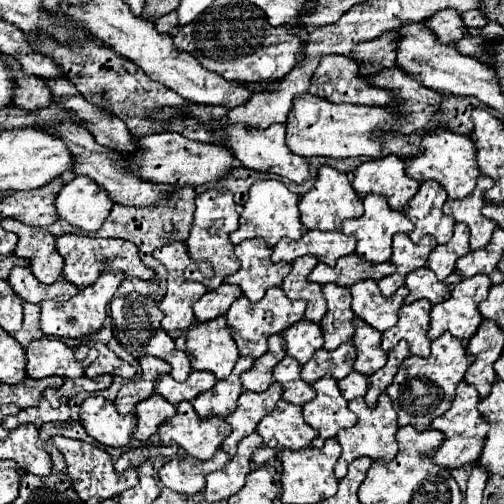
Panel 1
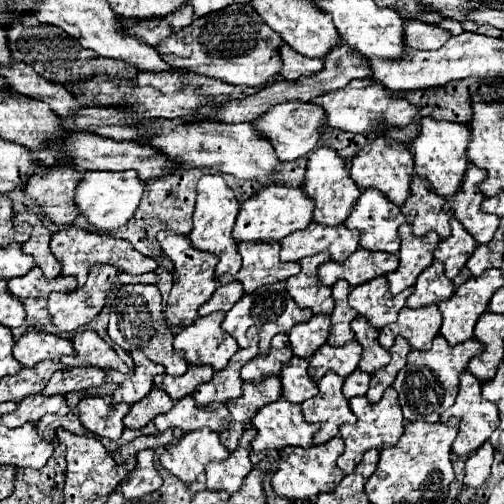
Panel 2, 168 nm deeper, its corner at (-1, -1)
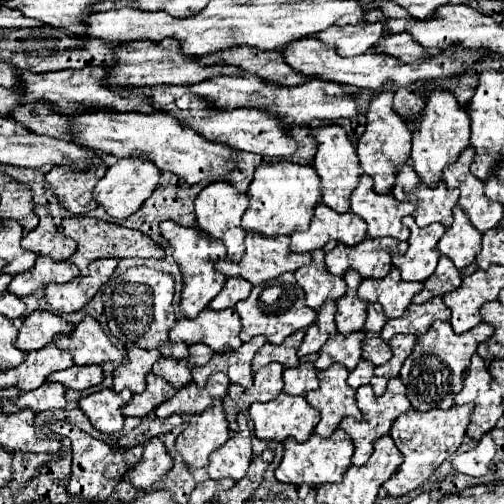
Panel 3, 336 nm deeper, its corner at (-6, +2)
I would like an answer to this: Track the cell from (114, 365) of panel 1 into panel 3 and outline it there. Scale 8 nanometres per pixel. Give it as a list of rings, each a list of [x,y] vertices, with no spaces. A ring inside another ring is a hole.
[[[85,317],[79,325],[75,325],[71,337],[57,337],[55,345],[69,351],[75,365],[101,365],[105,361],[121,365],[125,361],[121,351],[111,343],[103,327],[93,317]]]

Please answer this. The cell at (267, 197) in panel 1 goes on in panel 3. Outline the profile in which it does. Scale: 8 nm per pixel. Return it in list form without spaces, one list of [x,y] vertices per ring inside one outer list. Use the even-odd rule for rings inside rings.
[[[291,161],[261,163],[255,169],[255,177],[247,191],[249,209],[243,215],[241,227],[247,233],[259,233],[265,237],[293,235],[307,229],[315,207],[321,199],[321,181],[311,165],[297,165]]]

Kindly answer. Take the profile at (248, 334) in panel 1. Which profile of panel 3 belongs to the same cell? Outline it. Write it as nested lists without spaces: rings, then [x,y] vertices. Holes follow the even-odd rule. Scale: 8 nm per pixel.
[[[283,273],[283,275],[277,277],[277,287],[281,287],[281,295],[279,295],[279,299],[277,299],[275,303],[265,303],[265,301],[261,299],[261,293],[263,293],[267,287],[269,287],[269,283],[253,287],[251,295],[235,305],[237,313],[241,315],[241,323],[243,323],[243,329],[241,329],[241,333],[239,333],[239,337],[241,337],[243,343],[247,343],[249,339],[253,339],[255,335],[263,335],[269,343],[279,345],[279,343],[283,343],[283,339],[285,339],[287,335],[295,333],[295,331],[299,331],[299,329],[307,329],[307,327],[315,321],[315,317],[317,317],[317,313],[315,313],[313,309],[307,309],[307,305],[305,305],[305,293],[303,293],[303,289],[297,285],[293,273]]]

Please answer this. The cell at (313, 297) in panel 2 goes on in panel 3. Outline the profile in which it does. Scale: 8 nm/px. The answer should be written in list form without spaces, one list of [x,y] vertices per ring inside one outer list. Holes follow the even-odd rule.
[[[329,241],[323,249],[311,253],[311,265],[301,267],[295,271],[297,283],[305,291],[305,301],[311,309],[319,309],[323,301],[339,301],[345,295],[345,281],[343,277],[335,277],[325,267],[325,253],[335,249],[337,241]]]

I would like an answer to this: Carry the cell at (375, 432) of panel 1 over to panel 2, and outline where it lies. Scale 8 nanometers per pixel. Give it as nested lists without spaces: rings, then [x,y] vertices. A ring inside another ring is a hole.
[[[392,386],[386,388],[384,396],[376,404],[370,404],[366,400],[366,396],[354,396],[354,398],[350,398],[350,408],[356,414],[358,422],[354,426],[352,424],[344,424],[340,428],[340,436],[346,442],[346,450],[338,458],[338,466],[342,468],[344,474],[350,474],[360,464],[360,460],[362,460],[362,456],[364,456],[366,450],[370,450],[370,448],[382,450],[386,446],[394,446],[398,442],[398,438],[402,436],[402,432],[404,432],[404,416],[402,416],[402,410],[400,410],[398,392],[394,392]]]

